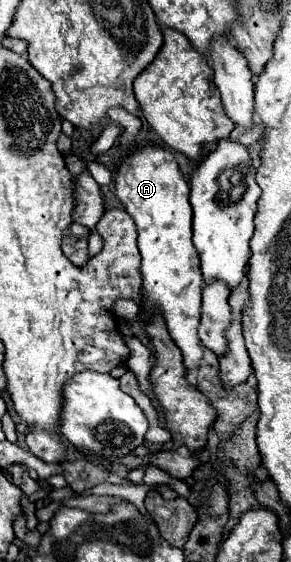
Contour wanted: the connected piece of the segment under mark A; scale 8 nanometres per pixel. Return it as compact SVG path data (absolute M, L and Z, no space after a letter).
M147 146L137 150L135 154L127 156L121 168L115 176L117 186L117 198L123 202L125 210L131 214L131 218L137 224L139 232L139 252L141 252L141 310L143 312L159 312L167 324L167 330L173 338L173 342L181 348L185 358L187 372L197 370L203 360L203 348L199 342L199 320L201 320L201 292L203 292L203 278L199 268L199 256L191 242L191 218L193 210L189 204L189 186L179 172L179 166L175 162L175 156L167 150L161 150L157 146Z

